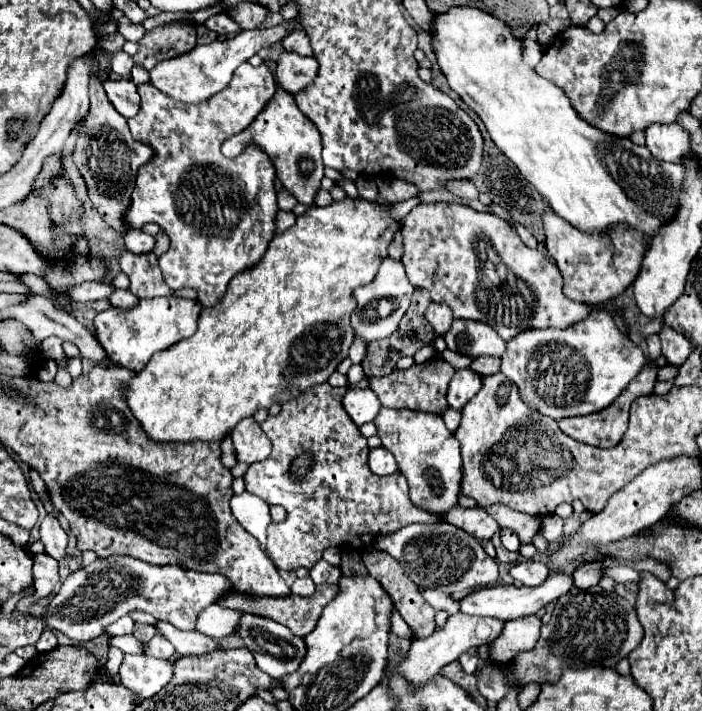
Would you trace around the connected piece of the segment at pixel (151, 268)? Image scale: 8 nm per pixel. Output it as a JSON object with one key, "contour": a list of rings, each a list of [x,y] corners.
{"contour":[[[119,249],[119,267],[129,277],[129,291],[139,299],[153,299],[161,295],[171,295],[171,289],[165,285],[161,269],[157,265],[157,255],[133,255],[131,251]]]}

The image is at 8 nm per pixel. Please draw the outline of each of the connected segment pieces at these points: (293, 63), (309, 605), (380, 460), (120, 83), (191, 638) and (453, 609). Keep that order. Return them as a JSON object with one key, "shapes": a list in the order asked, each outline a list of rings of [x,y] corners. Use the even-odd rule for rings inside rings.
{"shapes":[[[[281,53],[275,75],[277,75],[279,85],[287,93],[297,95],[309,83],[313,83],[317,69],[319,69],[319,63],[315,57],[301,57],[297,53]]],[[[317,585],[317,591],[311,597],[291,595],[291,597],[285,597],[285,599],[265,599],[265,597],[257,599],[257,597],[241,595],[241,593],[235,591],[235,593],[229,593],[225,599],[221,599],[221,605],[223,607],[231,607],[231,609],[241,609],[241,611],[247,611],[247,613],[265,615],[267,618],[287,625],[299,637],[305,637],[305,635],[309,635],[315,629],[315,625],[317,625],[317,621],[321,617],[321,611],[325,609],[325,605],[329,605],[337,597],[337,591],[339,591],[337,585]]],[[[385,447],[371,449],[371,453],[369,453],[369,467],[377,475],[397,473],[397,461],[393,459],[393,453],[387,451]]],[[[107,79],[103,83],[105,93],[113,107],[123,115],[123,117],[133,117],[139,111],[139,93],[137,87],[131,79]]],[[[157,621],[153,627],[175,647],[179,655],[203,655],[203,653],[211,653],[217,647],[215,639],[199,631],[181,631],[165,621]]],[[[426,589],[423,598],[427,603],[433,605],[433,609],[443,609],[449,615],[460,611],[460,605],[457,601],[453,601],[448,594],[439,591],[439,589]]]]}

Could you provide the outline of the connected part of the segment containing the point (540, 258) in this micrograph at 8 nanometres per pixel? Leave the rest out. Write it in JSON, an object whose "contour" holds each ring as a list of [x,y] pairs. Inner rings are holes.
{"contour":[[[433,203],[433,205],[417,205],[417,207],[413,207],[411,213],[405,217],[405,221],[403,221],[403,229],[401,229],[401,231],[403,231],[403,245],[405,245],[405,253],[403,253],[403,259],[401,259],[401,261],[403,261],[403,265],[405,265],[405,271],[407,271],[409,281],[411,281],[415,287],[425,287],[425,289],[431,293],[431,299],[433,299],[435,303],[445,303],[447,307],[451,307],[455,319],[473,319],[473,321],[487,323],[487,325],[491,325],[491,327],[499,333],[499,337],[501,337],[503,341],[509,341],[509,339],[513,339],[513,335],[519,335],[521,331],[527,331],[527,329],[533,329],[533,327],[537,327],[537,329],[547,329],[547,327],[565,329],[565,327],[569,327],[569,325],[573,325],[573,323],[585,319],[585,315],[591,315],[591,313],[595,311],[591,305],[581,305],[581,303],[577,303],[577,301],[567,299],[567,297],[563,295],[563,291],[561,291],[563,279],[561,279],[561,273],[557,271],[557,265],[555,265],[545,253],[541,253],[539,249],[529,249],[529,247],[519,239],[519,235],[515,233],[515,229],[513,229],[509,223],[505,223],[503,219],[499,219],[499,217],[495,217],[495,215],[491,215],[491,213],[475,211],[473,207],[467,207],[467,205],[463,205],[463,203]],[[479,241],[491,245],[491,249],[499,255],[499,259],[501,259],[501,265],[499,265],[499,267],[505,269],[505,273],[503,273],[499,279],[485,279],[485,273],[483,273],[485,267],[483,267],[483,261],[481,261],[481,253],[483,253],[485,249],[483,249],[483,245],[477,245]]]}

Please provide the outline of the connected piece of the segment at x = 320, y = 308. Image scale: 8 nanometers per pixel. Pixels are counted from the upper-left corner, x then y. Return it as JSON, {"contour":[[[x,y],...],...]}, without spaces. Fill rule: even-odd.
{"contour":[[[345,199],[339,203],[331,203],[329,207],[311,207],[307,209],[303,215],[297,217],[297,223],[287,229],[281,235],[275,235],[275,239],[269,243],[265,255],[261,257],[261,261],[253,267],[249,267],[247,271],[243,271],[243,275],[235,275],[229,281],[227,293],[223,297],[221,303],[217,303],[215,307],[203,309],[201,317],[199,317],[199,327],[197,331],[189,337],[183,339],[179,343],[175,343],[173,347],[167,347],[165,351],[159,351],[143,371],[135,373],[133,379],[123,387],[123,397],[131,409],[131,413],[135,415],[135,419],[141,423],[143,431],[147,433],[147,437],[155,443],[195,443],[195,441],[205,441],[205,443],[215,443],[227,437],[227,433],[245,417],[253,417],[257,409],[269,409],[271,405],[279,403],[285,405],[287,399],[297,399],[297,395],[301,395],[301,391],[309,389],[309,387],[317,387],[317,383],[327,383],[327,379],[331,377],[333,371],[337,371],[337,365],[347,357],[349,347],[353,343],[353,329],[349,323],[349,317],[355,309],[355,301],[351,299],[351,293],[355,287],[367,285],[377,269],[381,259],[387,255],[387,245],[393,239],[393,233],[397,231],[399,221],[391,219],[387,215],[385,209],[377,207],[375,201],[353,201],[353,199]]]}

